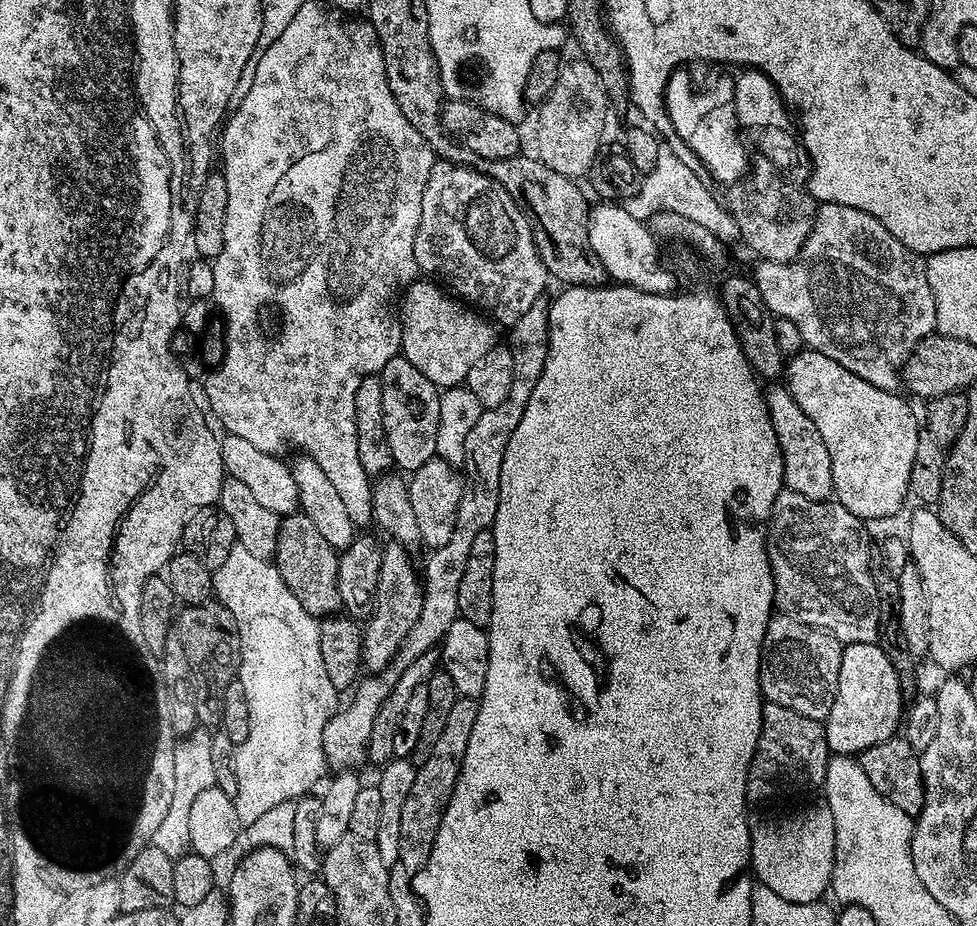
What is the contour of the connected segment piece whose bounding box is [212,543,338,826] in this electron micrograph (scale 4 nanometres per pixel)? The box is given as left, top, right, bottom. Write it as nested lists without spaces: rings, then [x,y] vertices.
[[[236,543],[226,562],[214,569],[212,587],[215,599],[224,604],[226,610],[230,610],[236,620],[238,634],[242,637],[242,665],[238,683],[242,686],[248,707],[248,733],[241,744],[235,745],[234,769],[238,778],[236,813],[241,825],[245,826],[282,802],[297,801],[309,795],[315,789],[312,787],[320,779],[325,779],[322,730],[326,722],[330,722],[332,713],[337,711],[338,689],[326,675],[326,666],[322,666],[317,617],[302,610],[302,602],[298,602],[298,598],[294,598],[294,594],[284,587],[282,574],[278,574],[272,560],[254,558],[250,550]]]

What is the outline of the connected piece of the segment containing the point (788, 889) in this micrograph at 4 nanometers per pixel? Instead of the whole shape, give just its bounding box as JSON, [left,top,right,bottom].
[751,802,836,902]

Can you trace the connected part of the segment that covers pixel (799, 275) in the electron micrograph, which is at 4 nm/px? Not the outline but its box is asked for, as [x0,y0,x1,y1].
[754,203,937,392]

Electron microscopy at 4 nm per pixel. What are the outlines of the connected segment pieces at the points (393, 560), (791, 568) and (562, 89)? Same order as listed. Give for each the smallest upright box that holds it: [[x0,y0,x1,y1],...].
[[362,542,424,674],[766,490,882,645],[535,58,610,178]]

